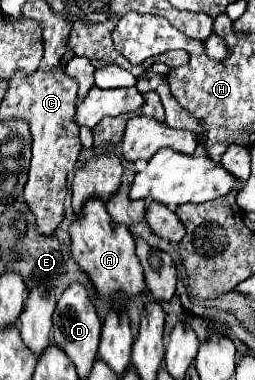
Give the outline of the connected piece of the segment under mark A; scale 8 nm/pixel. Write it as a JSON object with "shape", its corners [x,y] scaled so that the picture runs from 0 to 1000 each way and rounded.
{"shape":[[[353,518],[322,539],[322,571],[290,571],[275,592],[275,655],[322,713],[345,718],[400,787],[439,787],[447,766],[486,766],[502,782],[573,766],[557,697],[525,661],[525,624],[494,592],[447,587],[392,518]]]}

